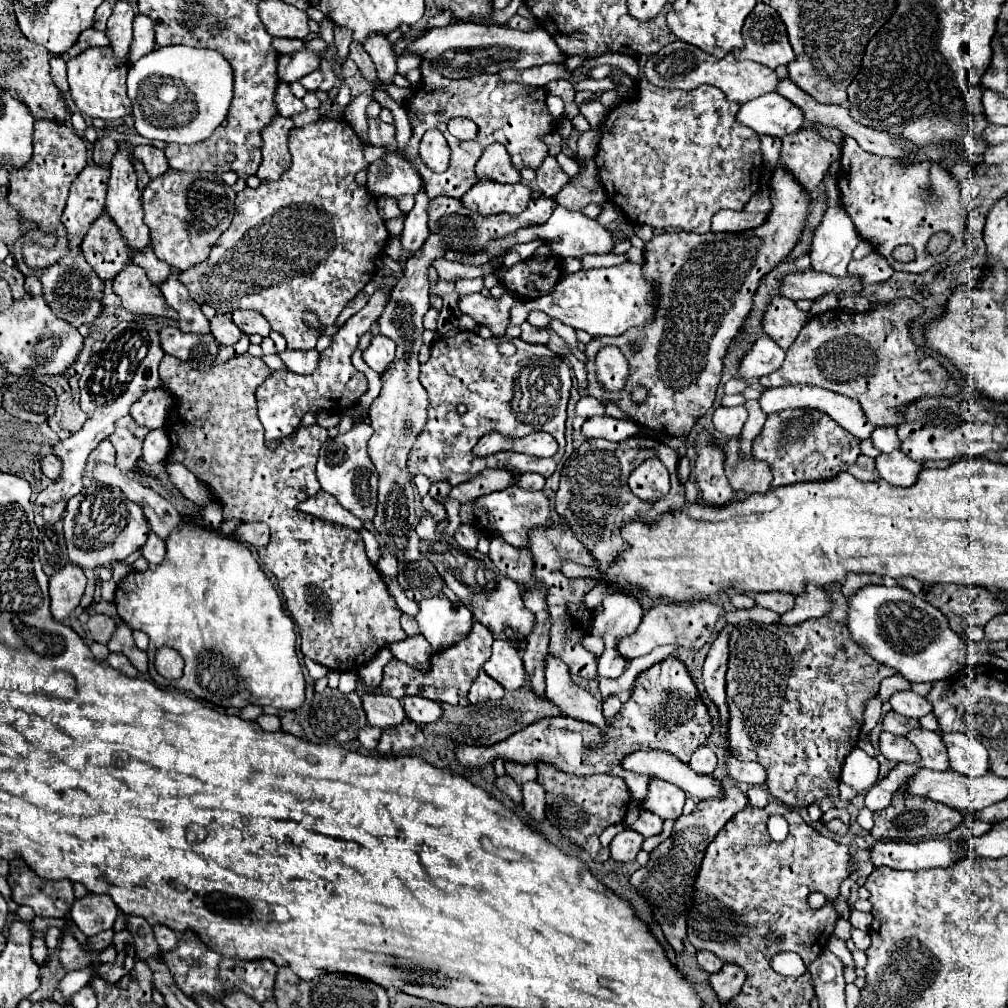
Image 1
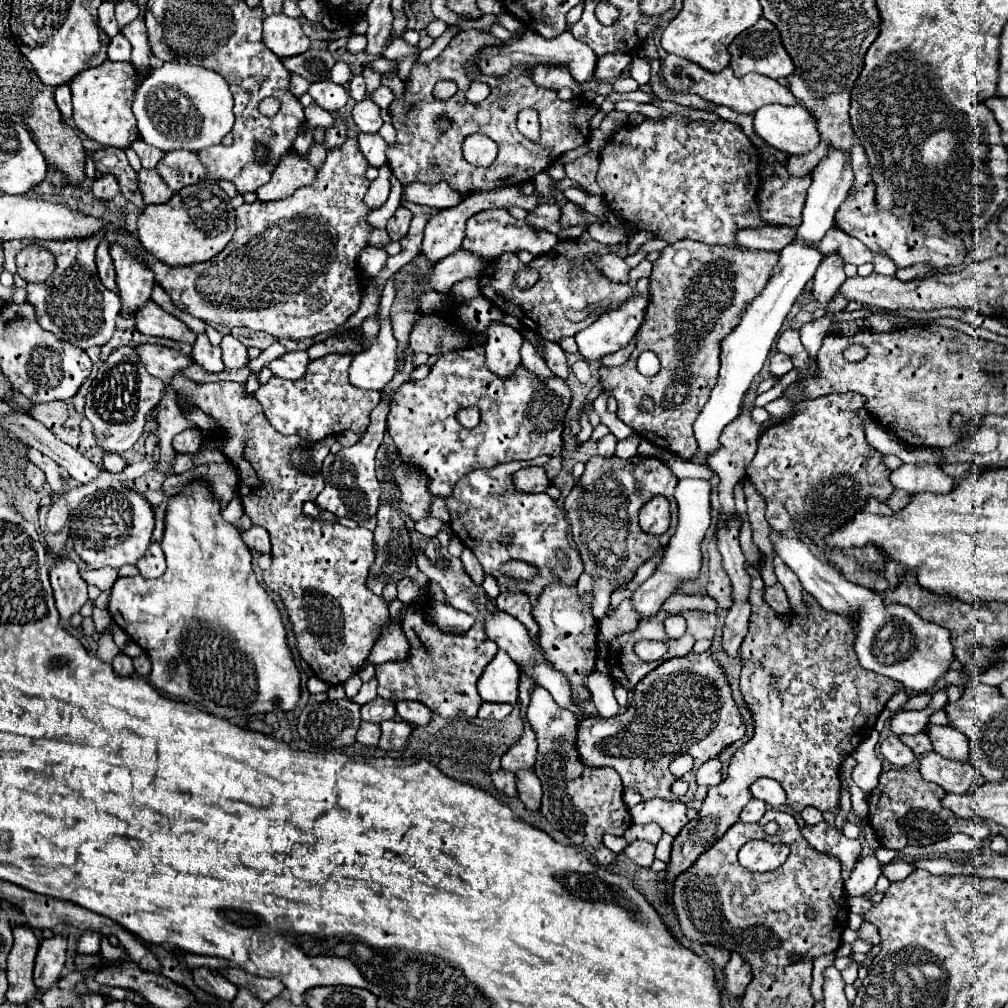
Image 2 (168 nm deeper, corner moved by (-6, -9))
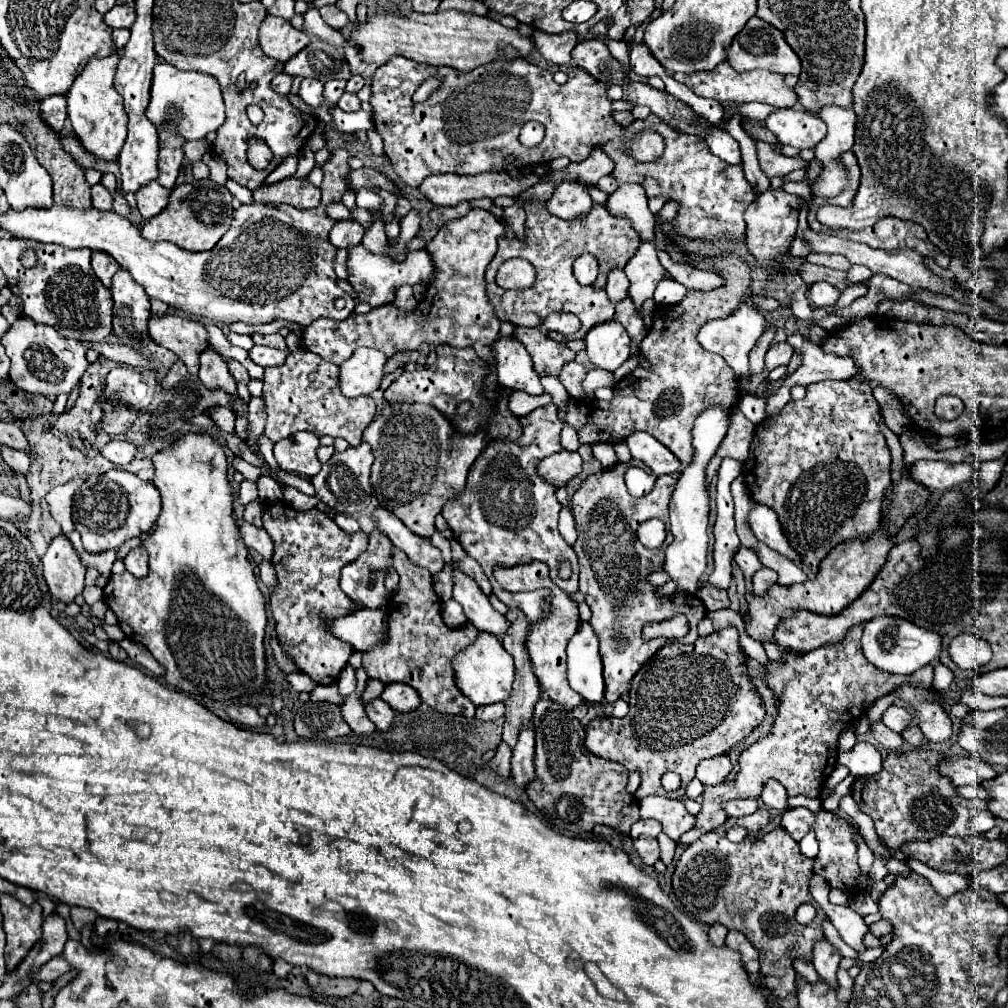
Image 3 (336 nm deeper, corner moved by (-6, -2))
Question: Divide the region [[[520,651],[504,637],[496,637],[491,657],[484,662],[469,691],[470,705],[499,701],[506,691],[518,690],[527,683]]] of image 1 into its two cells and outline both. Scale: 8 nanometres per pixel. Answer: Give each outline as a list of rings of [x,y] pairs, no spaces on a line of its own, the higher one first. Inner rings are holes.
[[[496,637],[492,644],[491,657],[484,662],[484,673],[505,691],[518,690],[527,683],[525,667],[520,651],[504,637]]]
[[[481,669],[477,679],[471,685],[468,697],[470,705],[478,705],[478,703],[486,701],[499,701],[505,694],[503,686],[492,681],[492,678],[488,677],[488,674]]]

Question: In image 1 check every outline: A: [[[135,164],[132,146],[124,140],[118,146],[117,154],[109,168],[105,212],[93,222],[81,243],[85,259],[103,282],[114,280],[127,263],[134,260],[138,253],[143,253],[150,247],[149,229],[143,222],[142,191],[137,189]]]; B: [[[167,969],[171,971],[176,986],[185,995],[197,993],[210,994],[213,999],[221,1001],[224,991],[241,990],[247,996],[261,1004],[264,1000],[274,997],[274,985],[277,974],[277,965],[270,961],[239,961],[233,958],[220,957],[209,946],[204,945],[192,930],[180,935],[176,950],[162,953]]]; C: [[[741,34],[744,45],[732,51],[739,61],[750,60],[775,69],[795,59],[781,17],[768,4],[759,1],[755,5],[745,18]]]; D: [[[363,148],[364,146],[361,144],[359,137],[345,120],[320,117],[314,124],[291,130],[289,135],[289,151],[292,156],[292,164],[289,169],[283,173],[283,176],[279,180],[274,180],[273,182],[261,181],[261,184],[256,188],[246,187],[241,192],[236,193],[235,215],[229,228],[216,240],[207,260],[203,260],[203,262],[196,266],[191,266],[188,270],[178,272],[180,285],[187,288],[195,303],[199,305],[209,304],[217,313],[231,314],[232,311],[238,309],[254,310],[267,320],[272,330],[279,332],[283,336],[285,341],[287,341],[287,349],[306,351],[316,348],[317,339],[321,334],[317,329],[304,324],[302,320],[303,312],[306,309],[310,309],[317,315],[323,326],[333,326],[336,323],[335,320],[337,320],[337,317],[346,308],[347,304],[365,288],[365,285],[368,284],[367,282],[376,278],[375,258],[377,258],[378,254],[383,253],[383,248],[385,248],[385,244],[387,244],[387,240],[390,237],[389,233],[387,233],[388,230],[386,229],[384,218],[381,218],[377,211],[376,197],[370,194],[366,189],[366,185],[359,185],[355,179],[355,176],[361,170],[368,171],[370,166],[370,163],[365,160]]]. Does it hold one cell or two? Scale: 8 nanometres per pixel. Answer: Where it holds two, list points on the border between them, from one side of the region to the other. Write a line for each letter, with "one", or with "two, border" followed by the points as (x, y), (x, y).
A: two, border (105, 211), (110, 221), (118, 230), (119, 236), (126, 244), (127, 254), (131, 259)
B: one
C: one
D: one

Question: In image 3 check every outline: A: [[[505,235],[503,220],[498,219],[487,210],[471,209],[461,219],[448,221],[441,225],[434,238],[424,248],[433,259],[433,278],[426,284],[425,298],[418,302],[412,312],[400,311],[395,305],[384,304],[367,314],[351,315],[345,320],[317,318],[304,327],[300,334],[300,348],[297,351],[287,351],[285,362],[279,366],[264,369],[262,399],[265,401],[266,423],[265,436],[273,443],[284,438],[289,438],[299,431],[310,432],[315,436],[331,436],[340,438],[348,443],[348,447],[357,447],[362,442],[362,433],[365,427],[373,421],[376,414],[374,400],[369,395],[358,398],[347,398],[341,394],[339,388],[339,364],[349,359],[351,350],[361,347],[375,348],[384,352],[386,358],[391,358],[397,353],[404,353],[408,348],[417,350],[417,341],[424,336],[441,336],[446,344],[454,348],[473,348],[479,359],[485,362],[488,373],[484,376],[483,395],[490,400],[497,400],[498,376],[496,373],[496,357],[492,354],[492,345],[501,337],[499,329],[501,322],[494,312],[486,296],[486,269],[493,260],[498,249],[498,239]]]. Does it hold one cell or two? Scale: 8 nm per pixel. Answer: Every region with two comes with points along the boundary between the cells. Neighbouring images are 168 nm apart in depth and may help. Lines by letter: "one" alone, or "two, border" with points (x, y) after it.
A: two, border (301, 349), (313, 351), (338, 365)

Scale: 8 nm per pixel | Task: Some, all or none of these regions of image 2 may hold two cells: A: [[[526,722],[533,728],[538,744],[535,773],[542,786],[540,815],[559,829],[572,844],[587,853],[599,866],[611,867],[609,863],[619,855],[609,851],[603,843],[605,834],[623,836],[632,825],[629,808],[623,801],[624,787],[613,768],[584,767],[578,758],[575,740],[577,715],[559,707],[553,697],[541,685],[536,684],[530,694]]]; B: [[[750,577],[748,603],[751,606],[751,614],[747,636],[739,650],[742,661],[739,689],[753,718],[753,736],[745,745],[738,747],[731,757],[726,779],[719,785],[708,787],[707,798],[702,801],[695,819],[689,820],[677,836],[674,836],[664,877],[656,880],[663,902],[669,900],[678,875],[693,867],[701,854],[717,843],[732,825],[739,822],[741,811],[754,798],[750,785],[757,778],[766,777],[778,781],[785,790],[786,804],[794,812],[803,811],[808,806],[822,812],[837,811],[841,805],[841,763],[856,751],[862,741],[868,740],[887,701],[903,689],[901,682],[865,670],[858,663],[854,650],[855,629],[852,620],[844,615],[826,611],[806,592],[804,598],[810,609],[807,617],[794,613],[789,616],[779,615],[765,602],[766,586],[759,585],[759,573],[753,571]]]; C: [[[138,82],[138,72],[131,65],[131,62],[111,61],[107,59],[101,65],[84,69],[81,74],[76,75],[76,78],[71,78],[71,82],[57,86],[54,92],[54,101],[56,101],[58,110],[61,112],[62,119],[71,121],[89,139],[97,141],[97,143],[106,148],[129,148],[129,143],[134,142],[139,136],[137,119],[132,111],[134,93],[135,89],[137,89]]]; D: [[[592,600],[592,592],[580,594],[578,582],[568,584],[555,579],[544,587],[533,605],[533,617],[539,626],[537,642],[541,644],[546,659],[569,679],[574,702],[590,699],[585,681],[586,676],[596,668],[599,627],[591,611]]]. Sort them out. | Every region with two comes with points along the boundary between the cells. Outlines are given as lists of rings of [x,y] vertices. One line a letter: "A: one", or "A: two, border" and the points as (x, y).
A: one
B: one
C: two, border (68, 83), (71, 96), (71, 120)
D: one

